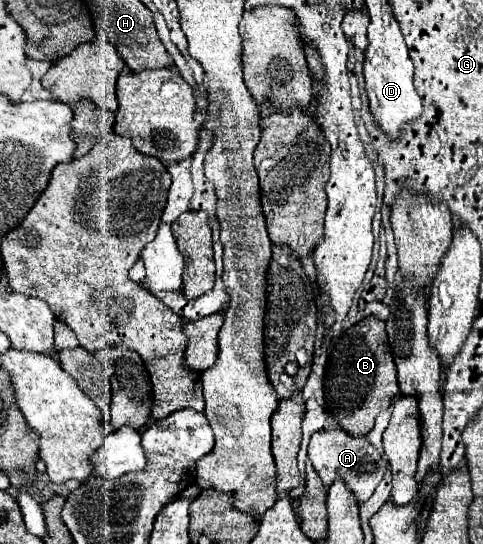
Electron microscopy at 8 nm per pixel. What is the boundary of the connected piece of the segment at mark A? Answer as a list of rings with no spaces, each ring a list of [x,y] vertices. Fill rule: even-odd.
[[[342,429],[316,431],[308,445],[308,457],[326,489],[334,483],[334,479],[344,479],[346,487],[352,491],[352,495],[356,495],[358,503],[364,503],[374,493],[386,471],[386,463],[382,461],[378,449],[374,449],[364,437],[352,437]]]

